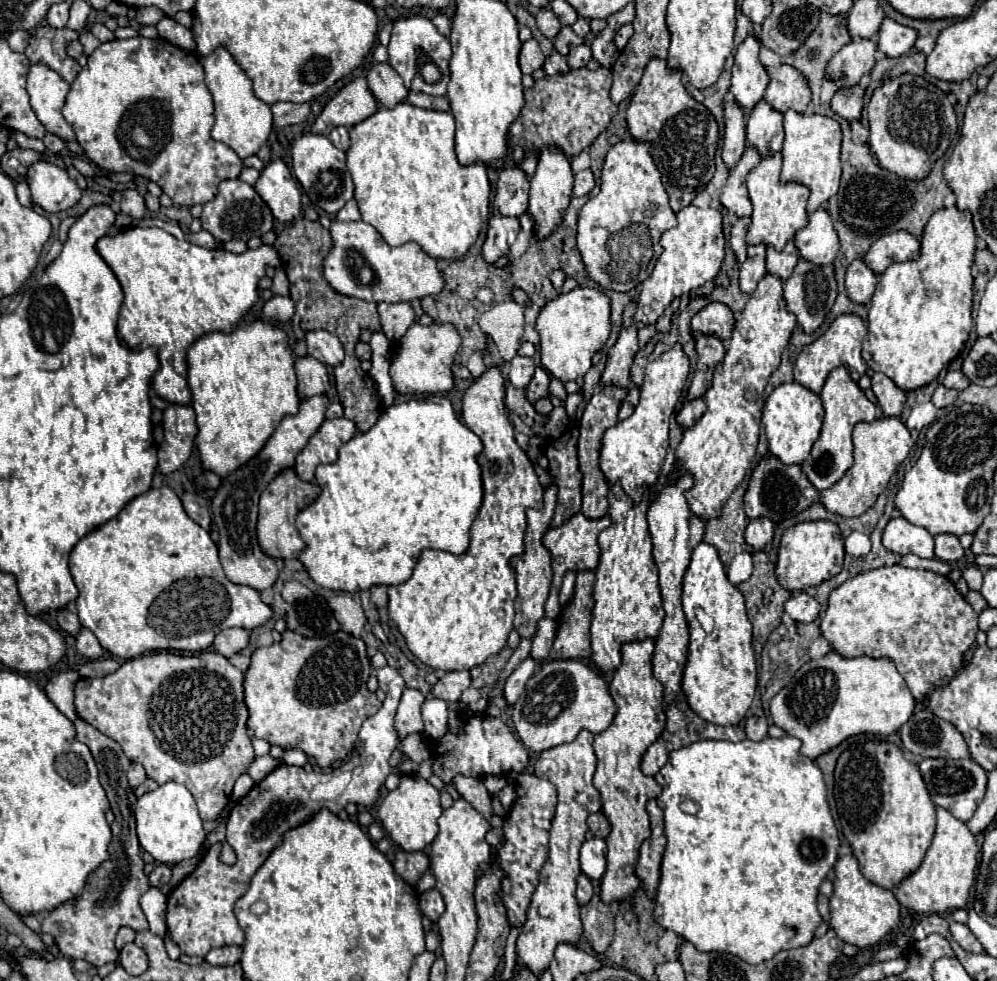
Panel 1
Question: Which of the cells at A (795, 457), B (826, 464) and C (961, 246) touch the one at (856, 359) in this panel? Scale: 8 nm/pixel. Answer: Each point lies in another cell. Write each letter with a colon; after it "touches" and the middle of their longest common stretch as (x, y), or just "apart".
A: touches (806, 387)
B: touches (833, 369)
C: touches (861, 344)

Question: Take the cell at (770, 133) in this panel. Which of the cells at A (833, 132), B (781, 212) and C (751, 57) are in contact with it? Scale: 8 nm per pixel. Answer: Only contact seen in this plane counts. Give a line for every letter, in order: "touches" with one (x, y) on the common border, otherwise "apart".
A: touches (784, 131)
B: touches (770, 153)
C: touches (755, 104)

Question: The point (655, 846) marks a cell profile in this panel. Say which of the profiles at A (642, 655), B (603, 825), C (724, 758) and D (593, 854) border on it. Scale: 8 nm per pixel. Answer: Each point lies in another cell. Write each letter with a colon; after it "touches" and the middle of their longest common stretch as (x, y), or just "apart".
A: touches (643, 841)
B: apart
C: touches (665, 846)
D: apart

